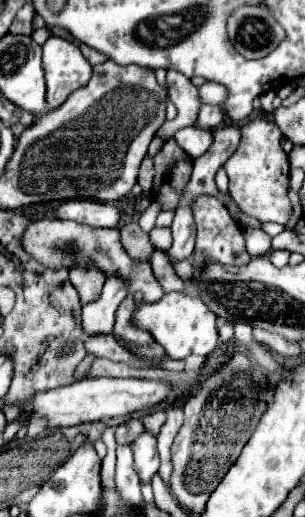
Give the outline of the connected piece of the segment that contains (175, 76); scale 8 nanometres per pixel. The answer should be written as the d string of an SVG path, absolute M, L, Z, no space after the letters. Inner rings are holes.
M169 69L167 85L169 85L169 99L177 107L177 117L171 121L166 120L158 130L157 135L164 141L173 137L179 129L195 125L201 107L199 89L183 73Z

